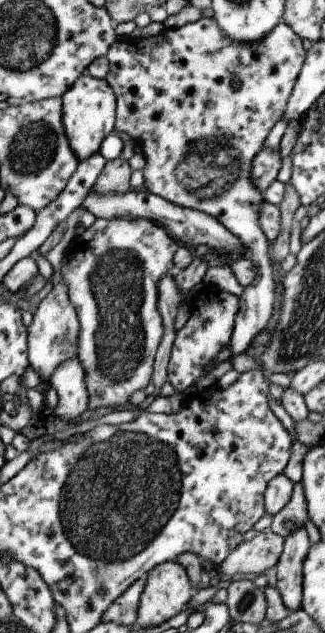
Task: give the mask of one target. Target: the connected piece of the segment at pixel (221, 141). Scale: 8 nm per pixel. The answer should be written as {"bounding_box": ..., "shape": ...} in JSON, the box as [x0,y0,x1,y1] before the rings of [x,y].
{"bounding_box":[107,17,306,356],"shape":[[[201,17],[199,20],[186,23],[184,26],[177,28],[163,28],[155,36],[144,37],[123,37],[116,41],[109,51],[108,58],[111,62],[111,72],[107,76],[109,84],[112,85],[113,90],[117,95],[117,126],[116,132],[126,132],[136,142],[141,144],[141,154],[143,154],[142,176],[143,184],[145,185],[146,192],[155,194],[180,206],[181,208],[188,208],[189,210],[196,210],[202,212],[207,216],[212,216],[223,228],[226,228],[231,234],[239,238],[239,242],[243,244],[244,251],[249,252],[251,256],[251,264],[255,268],[255,278],[249,286],[243,287],[243,292],[239,294],[237,299],[238,309],[235,314],[233,330],[231,330],[230,341],[228,344],[230,356],[237,356],[243,354],[251,344],[253,338],[261,331],[268,323],[273,310],[273,292],[275,292],[275,282],[273,282],[273,270],[271,270],[272,262],[270,256],[270,243],[266,239],[265,232],[259,226],[259,208],[263,202],[263,193],[257,190],[257,186],[253,184],[253,180],[249,178],[249,168],[251,168],[251,160],[263,148],[265,137],[267,133],[273,128],[273,125],[282,118],[285,104],[291,94],[291,89],[295,86],[295,79],[299,74],[304,56],[306,44],[297,36],[287,24],[279,22],[272,31],[269,32],[263,40],[257,40],[251,44],[237,44],[231,42],[221,28],[215,24],[213,18]]]}

